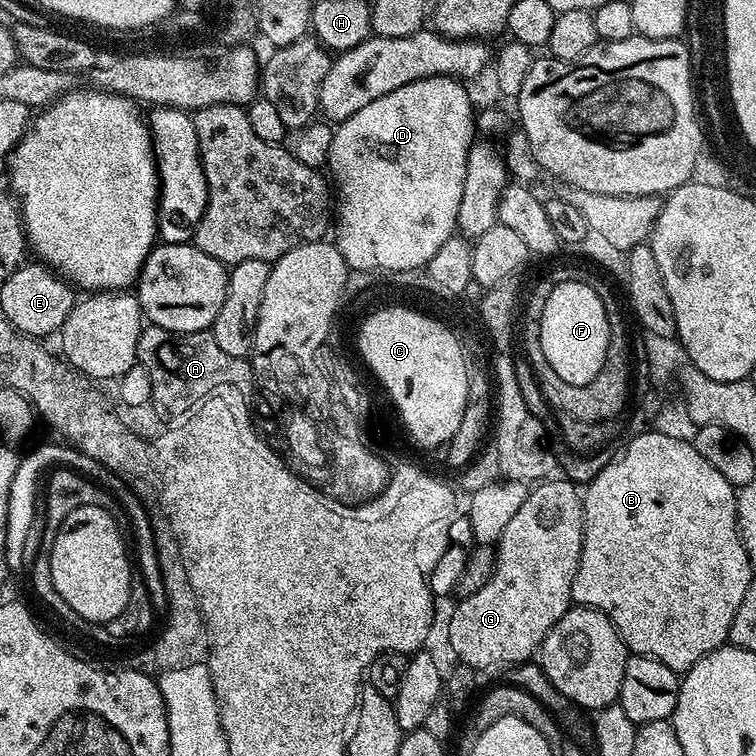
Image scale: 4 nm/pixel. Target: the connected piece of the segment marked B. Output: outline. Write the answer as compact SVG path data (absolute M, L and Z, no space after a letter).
M653 430L633 435L629 440L624 453L617 460L609 459L604 469L586 485L586 491L583 493L584 541L578 574L572 587L572 598L577 605L606 614L606 618L610 618L629 653L652 656L658 662L670 666L670 670L683 674L690 671L706 654L710 654L716 648L725 647L730 626L734 622L734 614L738 614L738 606L742 606L742 597L754 578L754 566L742 546L740 531L736 525L737 489L730 482L726 482L726 478L722 478L722 474L718 474L718 470L714 470L714 466L710 466L710 462L706 462L702 454L698 454L691 439L683 440L680 436Z

